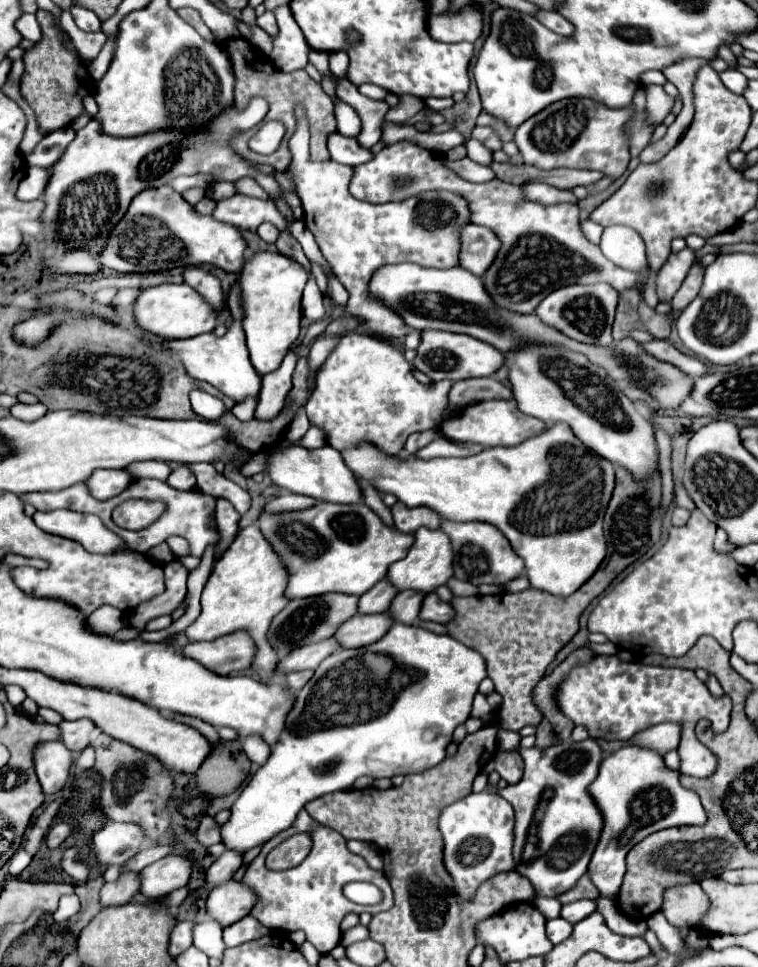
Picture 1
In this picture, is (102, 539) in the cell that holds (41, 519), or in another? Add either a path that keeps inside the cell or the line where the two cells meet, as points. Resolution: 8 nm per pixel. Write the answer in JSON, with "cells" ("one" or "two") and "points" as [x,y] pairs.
{"cells":"one","points":[[72,528]]}

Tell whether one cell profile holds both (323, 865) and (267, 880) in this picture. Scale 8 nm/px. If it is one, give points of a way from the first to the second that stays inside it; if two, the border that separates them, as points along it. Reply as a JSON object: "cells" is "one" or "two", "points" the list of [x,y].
{"cells":"one","points":[[321,865],[316,893]]}

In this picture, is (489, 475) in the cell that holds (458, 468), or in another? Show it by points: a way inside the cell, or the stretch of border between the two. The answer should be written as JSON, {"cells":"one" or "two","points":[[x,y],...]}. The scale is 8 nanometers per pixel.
{"cells":"one","points":[[471,478]]}

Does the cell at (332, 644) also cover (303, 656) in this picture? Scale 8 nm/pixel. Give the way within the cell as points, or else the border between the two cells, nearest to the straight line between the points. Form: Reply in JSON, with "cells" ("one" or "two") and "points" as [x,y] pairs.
{"cells":"one","points":[[318,649]]}

